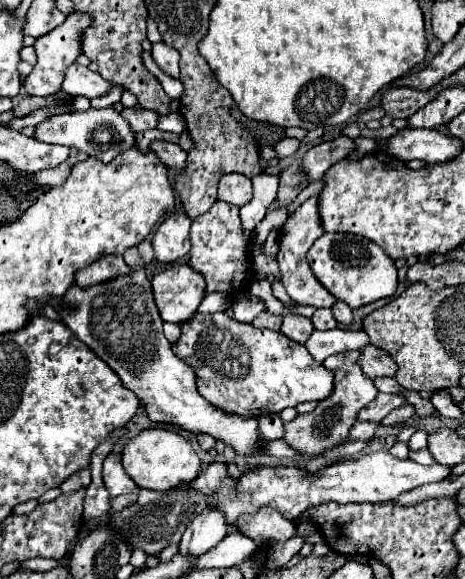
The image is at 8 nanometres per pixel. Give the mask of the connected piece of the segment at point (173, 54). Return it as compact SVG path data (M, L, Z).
M164 42L152 44L152 58L160 66L160 70L164 70L170 78L178 78L180 76L180 70L178 70L180 56L172 46L166 46Z

